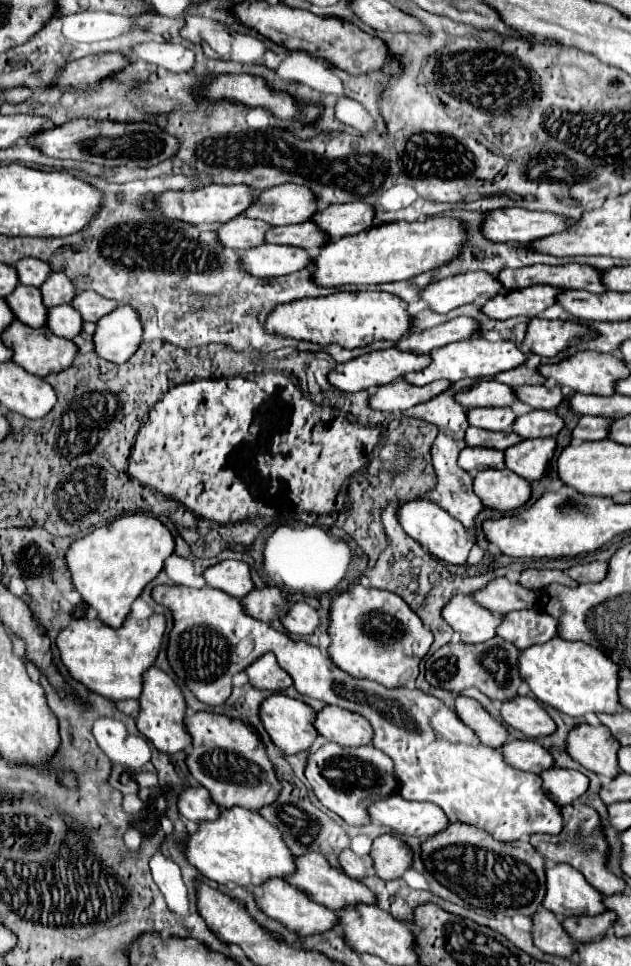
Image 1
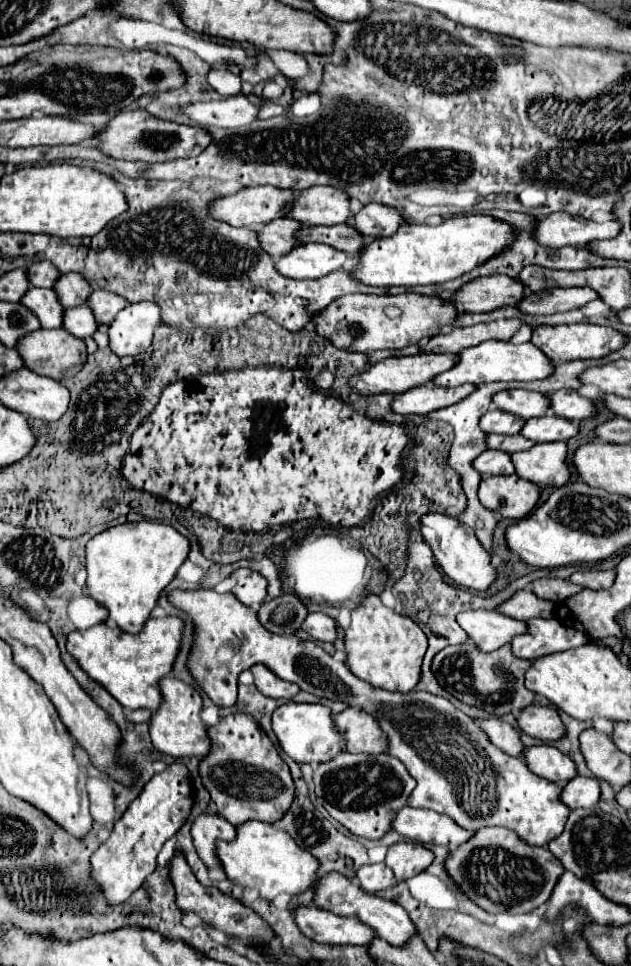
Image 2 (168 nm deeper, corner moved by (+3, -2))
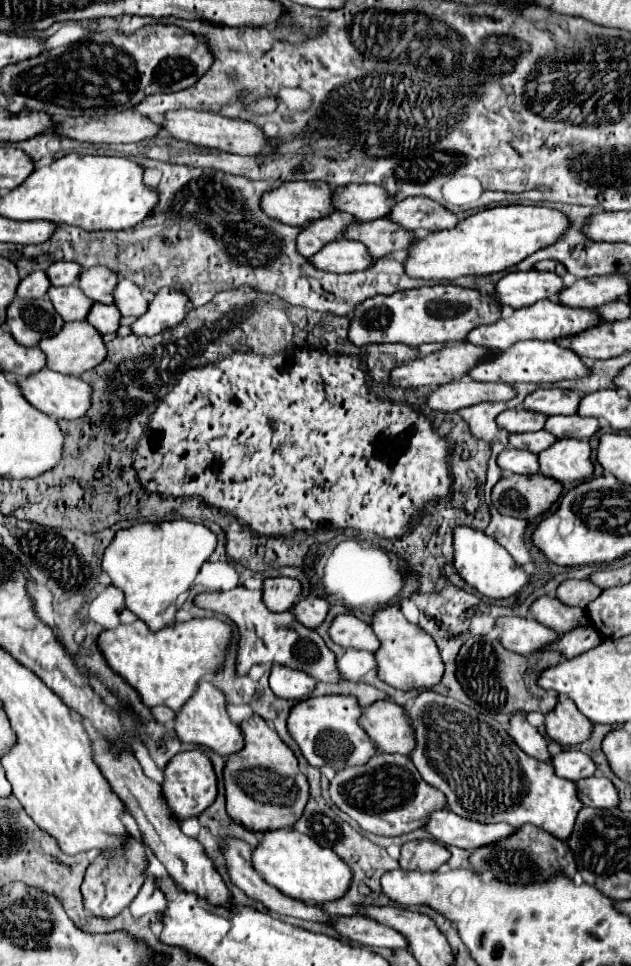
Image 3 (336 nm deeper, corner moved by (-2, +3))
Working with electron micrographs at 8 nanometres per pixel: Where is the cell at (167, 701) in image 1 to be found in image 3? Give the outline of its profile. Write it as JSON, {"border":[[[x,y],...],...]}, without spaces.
{"border":[[[200,680],[200,688],[196,690],[196,696],[184,704],[184,708],[176,716],[176,734],[182,742],[200,744],[206,746],[222,756],[236,754],[244,748],[244,736],[238,724],[234,724],[226,712],[226,698],[224,694],[208,680]]]}

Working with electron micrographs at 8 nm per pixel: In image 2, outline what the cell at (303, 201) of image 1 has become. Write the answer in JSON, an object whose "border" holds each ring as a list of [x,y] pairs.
{"border":[[[323,185],[297,191],[293,197],[293,207],[285,215],[303,225],[339,225],[353,219],[349,211],[347,193]]]}

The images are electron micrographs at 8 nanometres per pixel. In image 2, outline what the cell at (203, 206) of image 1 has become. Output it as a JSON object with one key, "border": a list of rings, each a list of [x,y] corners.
{"border":[[[243,187],[237,193],[217,197],[209,203],[207,213],[217,221],[225,221],[233,227],[255,227],[283,217],[291,205],[291,189],[275,187]]]}

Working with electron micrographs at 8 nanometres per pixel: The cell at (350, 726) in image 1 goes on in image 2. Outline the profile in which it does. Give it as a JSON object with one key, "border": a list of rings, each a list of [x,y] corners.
{"border":[[[349,707],[333,715],[333,723],[343,735],[349,753],[377,755],[377,753],[383,753],[387,747],[387,741],[377,721],[371,715],[363,713],[361,709]]]}

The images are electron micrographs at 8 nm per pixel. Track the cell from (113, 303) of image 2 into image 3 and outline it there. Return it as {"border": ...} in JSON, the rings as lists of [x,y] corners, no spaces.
{"border":[[[120,280],[116,286],[116,306],[120,306],[122,316],[142,316],[148,310],[150,298],[132,280]]]}

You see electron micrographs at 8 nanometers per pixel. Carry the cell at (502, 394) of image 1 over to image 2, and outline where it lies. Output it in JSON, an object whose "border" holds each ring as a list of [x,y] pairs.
{"border":[[[509,389],[509,391],[499,391],[493,395],[493,405],[501,411],[513,413],[523,419],[531,417],[541,417],[549,409],[549,399],[541,393],[533,391],[523,391],[523,389]]]}

